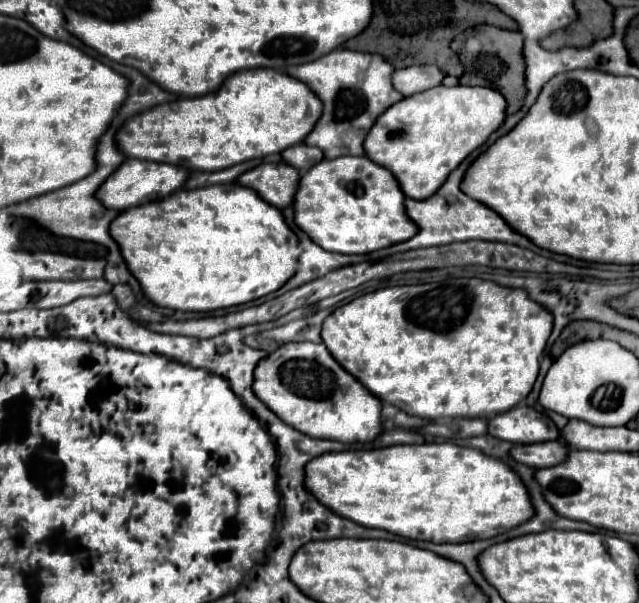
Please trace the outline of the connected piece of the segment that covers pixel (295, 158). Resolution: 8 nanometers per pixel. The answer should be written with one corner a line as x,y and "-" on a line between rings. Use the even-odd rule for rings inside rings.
306,143
302,145
294,145
294,149
286,149
286,153
282,153
284,161
292,167
296,167
298,171
308,171
310,167
314,167
318,161
324,159
320,149
314,149

